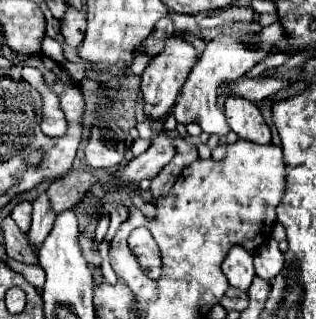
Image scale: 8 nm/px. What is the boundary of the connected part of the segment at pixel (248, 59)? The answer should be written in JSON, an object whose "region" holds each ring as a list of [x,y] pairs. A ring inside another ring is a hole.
{"region":[[[274,22],[270,26],[264,26],[260,32],[252,34],[252,42],[240,42],[236,36],[232,34],[218,34],[214,40],[210,40],[206,44],[204,54],[200,56],[200,60],[196,62],[196,66],[192,68],[184,88],[182,88],[182,98],[176,100],[174,106],[174,118],[180,124],[198,124],[206,134],[218,134],[218,136],[226,136],[230,132],[230,126],[226,124],[226,116],[224,112],[216,106],[216,88],[222,86],[222,82],[228,80],[236,80],[240,76],[244,76],[248,70],[252,70],[262,58],[266,58],[270,54],[270,50],[274,48],[274,44],[278,40],[284,38],[284,28],[280,22]]]}

